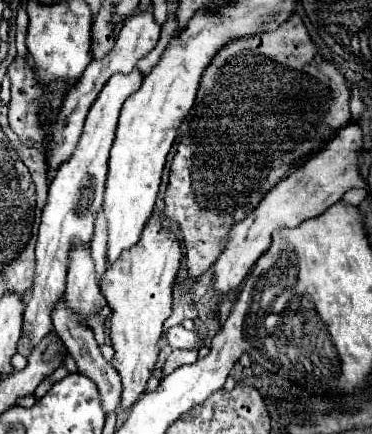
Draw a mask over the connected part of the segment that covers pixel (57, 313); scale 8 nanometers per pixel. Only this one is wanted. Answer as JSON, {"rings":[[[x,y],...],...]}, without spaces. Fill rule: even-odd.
{"rings":[[[61,297],[61,301],[57,301],[57,305],[51,313],[51,319],[53,319],[55,331],[59,333],[59,337],[63,337],[63,343],[67,345],[69,355],[75,359],[77,371],[83,373],[85,377],[89,377],[91,381],[95,381],[99,395],[101,395],[101,401],[103,401],[105,415],[115,413],[119,407],[119,401],[121,401],[121,377],[119,377],[119,373],[115,373],[115,369],[111,369],[111,363],[105,361],[103,355],[99,353],[99,345],[93,337],[93,331],[83,329],[83,325],[79,325],[79,321],[75,321],[75,317],[71,317],[71,313],[67,313],[67,305],[63,305],[63,297]]]}

